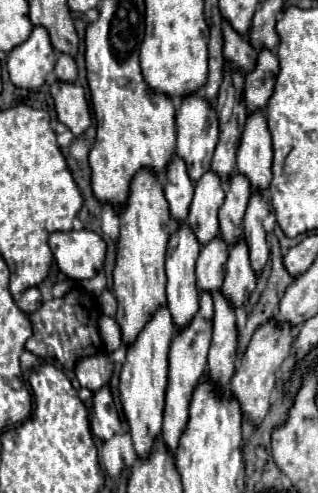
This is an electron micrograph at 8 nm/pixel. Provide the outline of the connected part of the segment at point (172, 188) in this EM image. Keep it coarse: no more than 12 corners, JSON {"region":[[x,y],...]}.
{"region":[[168,163],[164,195],[172,217],[186,221],[194,185],[186,163]]}

